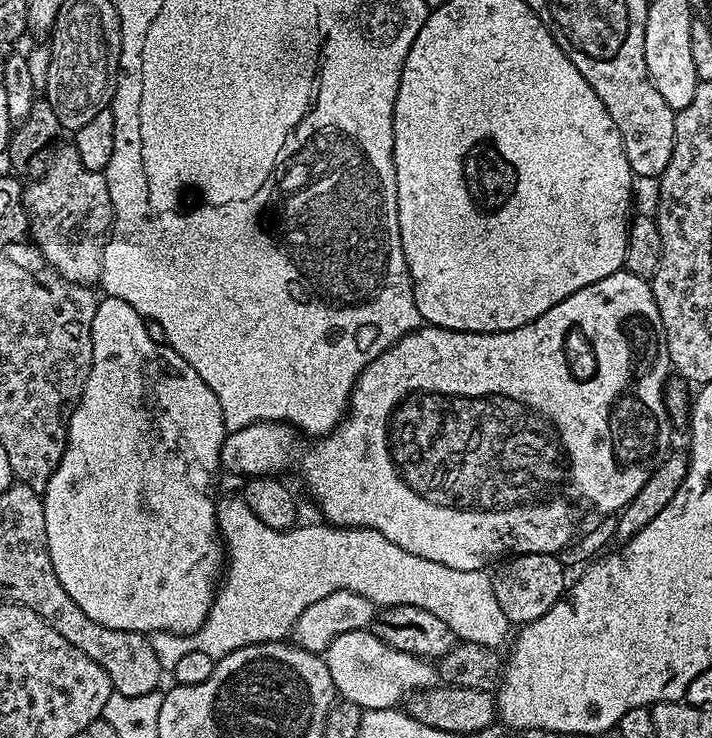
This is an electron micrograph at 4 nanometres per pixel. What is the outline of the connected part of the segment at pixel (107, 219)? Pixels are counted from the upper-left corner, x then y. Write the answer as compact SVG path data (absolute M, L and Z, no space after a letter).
M75 146L57 147L43 174L24 188L30 240L57 276L71 284L95 285L102 274L108 233L112 231L112 203L103 172L86 170Z

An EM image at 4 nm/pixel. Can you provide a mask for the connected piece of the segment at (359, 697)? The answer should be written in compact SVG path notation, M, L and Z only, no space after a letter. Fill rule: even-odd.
M371 630L338 634L330 642L327 652L323 653L328 664L330 678L334 678L337 693L343 699L354 702L359 708L368 710L373 707L396 708L400 700L400 675L404 672L406 657L404 653L386 646ZM372 688L384 688L384 693L372 701Z

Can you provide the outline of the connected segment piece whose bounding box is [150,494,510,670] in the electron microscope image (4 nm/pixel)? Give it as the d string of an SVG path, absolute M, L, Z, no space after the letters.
M240 494L219 497L216 522L226 553L226 567L222 572L216 599L212 601L206 622L192 635L151 633L154 654L158 657L161 669L171 670L178 666L179 660L186 654L194 654L194 650L219 658L242 646L265 644L267 640L283 641L291 633L296 619L302 610L306 610L306 606L314 606L318 598L326 598L338 590L362 594L362 598L370 598L370 602L377 606L418 606L418 610L426 610L441 622L446 622L446 626L454 630L457 641L466 644L499 649L500 643L509 639L510 625L506 614L502 614L502 606L498 606L498 598L494 598L492 577L487 571L450 570L450 566L442 566L442 562L418 558L418 554L410 554L402 550L402 546L394 546L390 538L378 534L378 530L373 528L337 528L327 522L319 522L301 523L295 528L289 528L287 532L274 530L266 526L266 522L262 522L262 518L258 518L250 506L246 506Z

